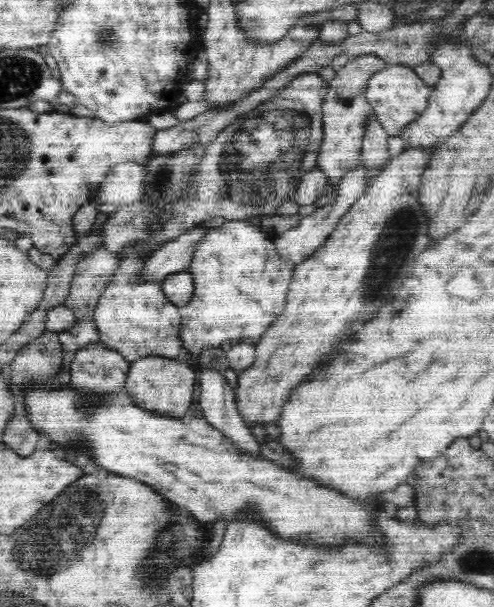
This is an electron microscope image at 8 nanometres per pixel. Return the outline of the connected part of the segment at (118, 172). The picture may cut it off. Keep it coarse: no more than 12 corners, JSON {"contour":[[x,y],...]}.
{"contour":[[144,164],[114,165],[97,185],[96,204],[140,201]]}

